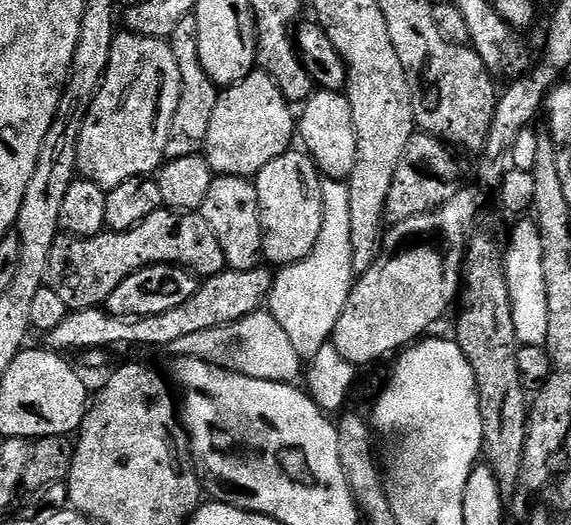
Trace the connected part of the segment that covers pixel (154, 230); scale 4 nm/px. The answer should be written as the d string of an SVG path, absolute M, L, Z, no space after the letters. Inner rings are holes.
M162 208L151 212L143 224L135 224L135 228L127 232L102 232L93 238L73 238L69 234L61 234L55 244L51 244L45 285L63 299L70 312L95 310L104 307L111 292L115 292L127 276L159 264L184 266L190 274L202 279L226 269L219 239L215 237L215 232L211 232L200 212Z

